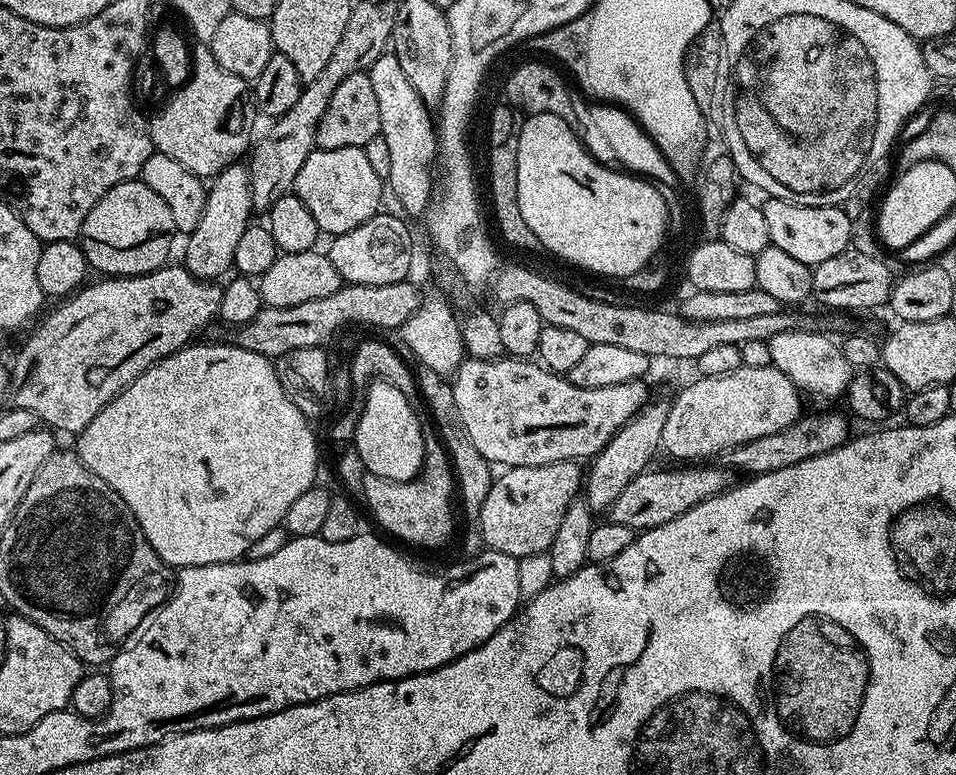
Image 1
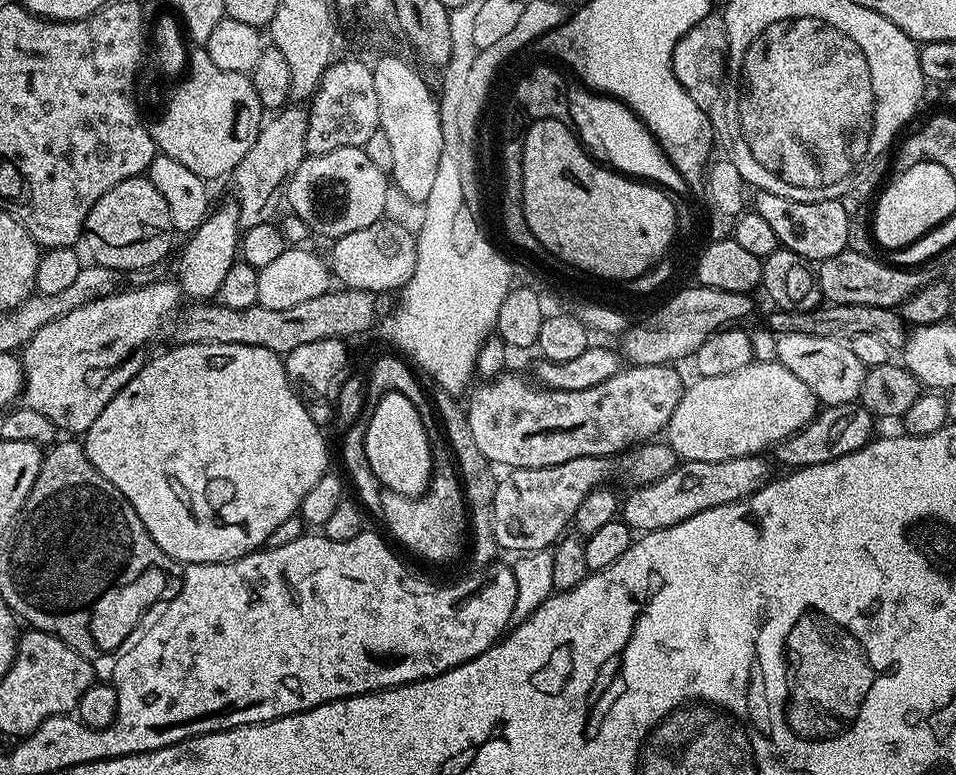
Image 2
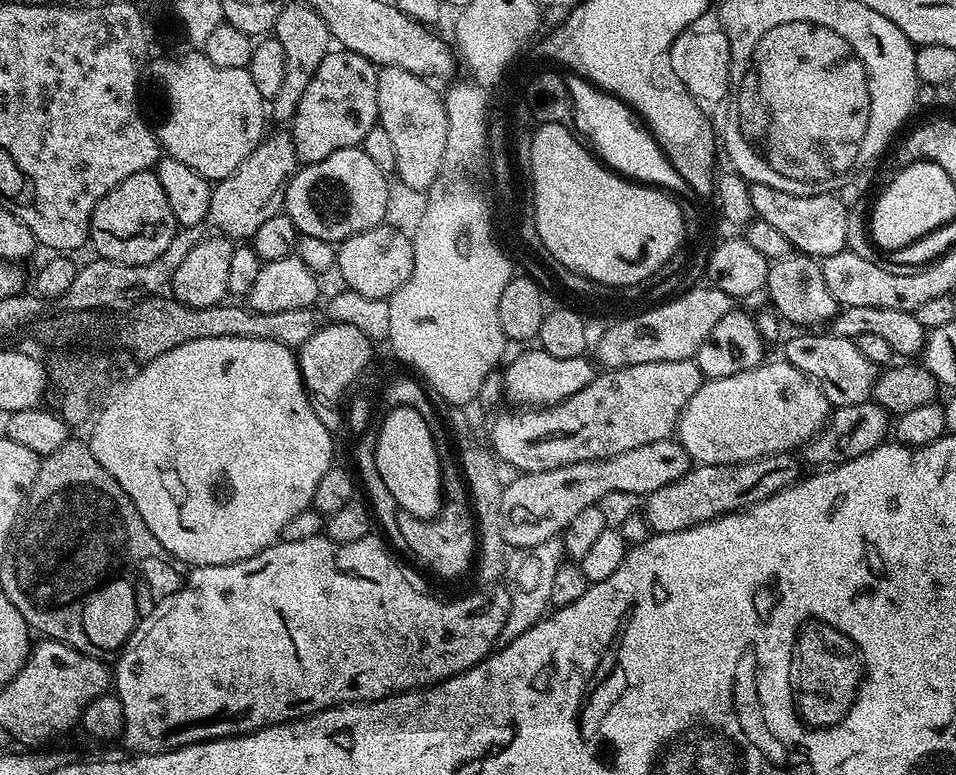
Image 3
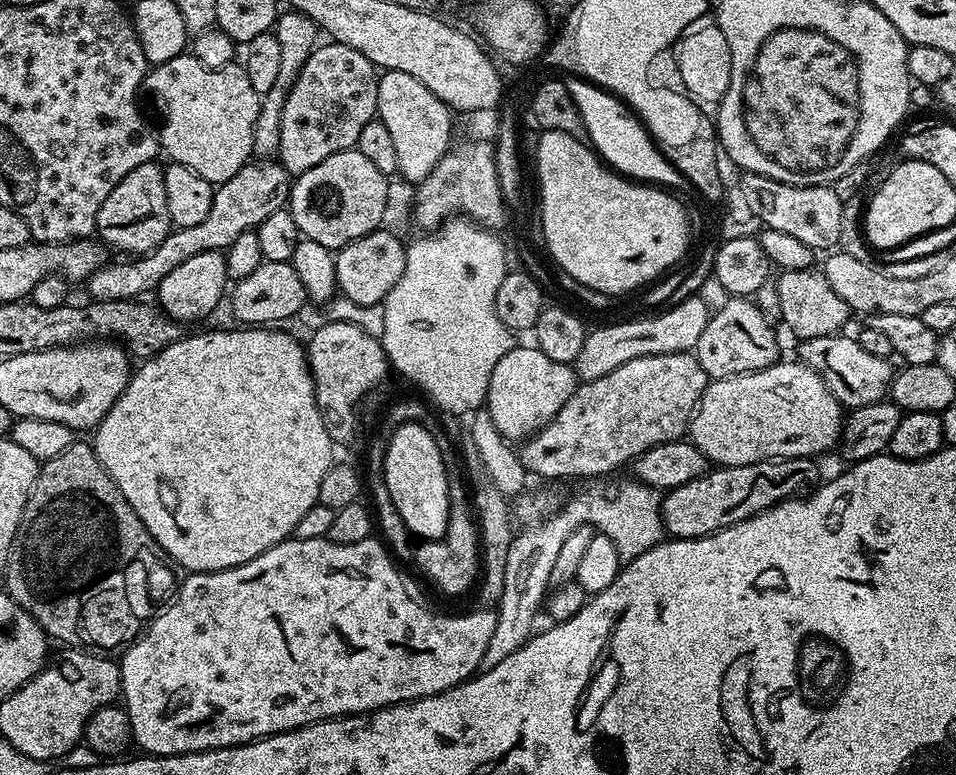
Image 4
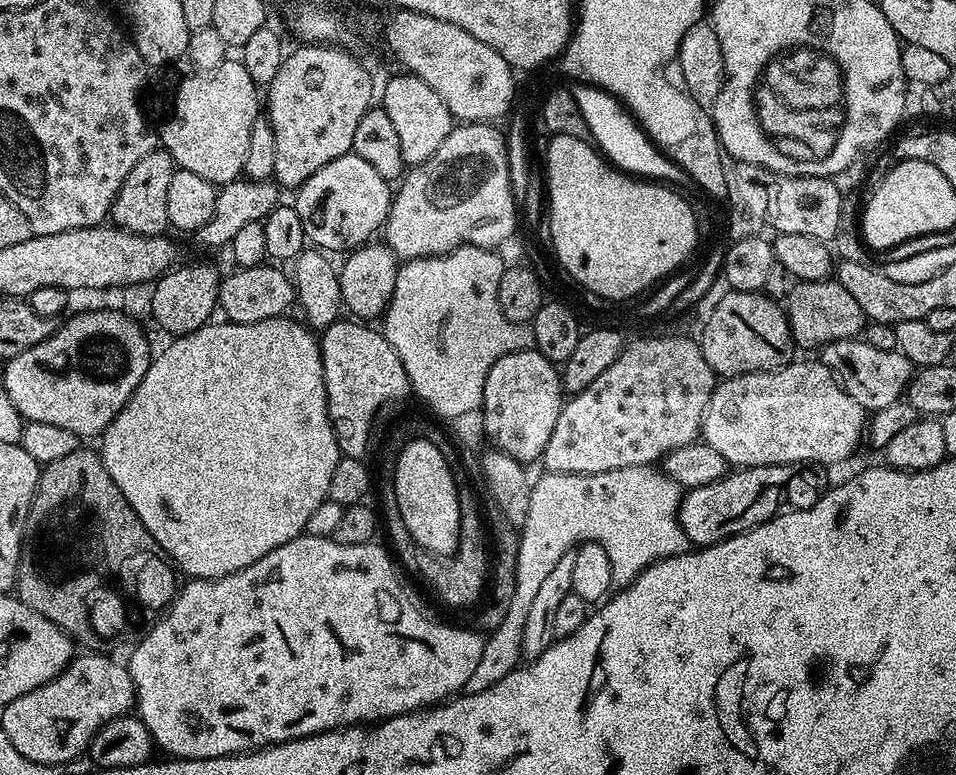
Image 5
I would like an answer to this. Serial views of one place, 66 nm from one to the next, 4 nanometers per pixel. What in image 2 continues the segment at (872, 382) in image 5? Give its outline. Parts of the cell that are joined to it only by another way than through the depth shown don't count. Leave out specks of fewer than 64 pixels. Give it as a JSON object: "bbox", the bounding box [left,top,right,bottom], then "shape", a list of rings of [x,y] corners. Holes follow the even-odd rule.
{"bbox":[776,332,866,405],"shape":[[[786,332],[776,337],[779,364],[786,366],[801,382],[806,382],[821,405],[850,404],[859,397],[866,369],[847,342],[834,338],[814,338],[810,334]]]}

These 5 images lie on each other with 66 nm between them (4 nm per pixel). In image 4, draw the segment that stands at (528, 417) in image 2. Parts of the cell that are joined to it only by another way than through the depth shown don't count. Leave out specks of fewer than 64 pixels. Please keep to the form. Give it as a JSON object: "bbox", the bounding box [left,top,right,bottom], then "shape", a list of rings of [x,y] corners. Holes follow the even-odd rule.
{"bbox":[518,352,709,480],"shape":[[[692,352],[646,354],[630,358],[630,362],[618,366],[618,370],[610,370],[610,374],[602,378],[581,383],[554,419],[535,436],[523,441],[518,452],[520,460],[533,477],[541,476],[544,480],[568,480],[571,476],[607,477],[612,474],[607,472],[623,464],[624,467],[631,465],[646,450],[681,439],[689,431],[692,413],[700,404],[709,383],[706,370],[702,370]]]}

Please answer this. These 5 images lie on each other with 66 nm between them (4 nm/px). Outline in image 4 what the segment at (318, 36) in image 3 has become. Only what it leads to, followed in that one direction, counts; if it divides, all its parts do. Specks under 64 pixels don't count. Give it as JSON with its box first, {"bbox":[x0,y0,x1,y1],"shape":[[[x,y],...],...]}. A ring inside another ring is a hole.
{"bbox":[252,10,318,158],"shape":[[[284,10],[277,15],[274,34],[278,38],[278,47],[282,49],[282,66],[278,69],[278,79],[274,82],[274,86],[270,86],[270,90],[263,93],[260,101],[260,113],[258,114],[258,122],[254,130],[254,142],[252,143],[253,157],[272,158],[279,153],[280,143],[282,142],[282,130],[280,129],[282,106],[286,106],[286,98],[290,94],[302,66],[318,46],[316,32],[318,33],[317,24],[310,17],[303,16],[301,12]]]}

